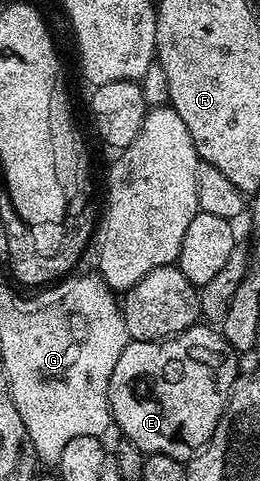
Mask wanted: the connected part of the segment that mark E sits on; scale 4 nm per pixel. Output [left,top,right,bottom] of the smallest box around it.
[108,323,240,462]

